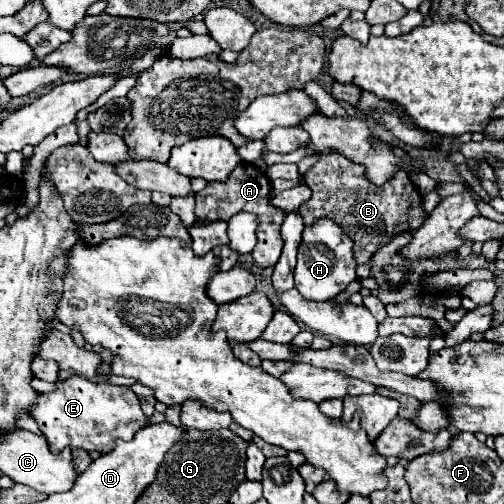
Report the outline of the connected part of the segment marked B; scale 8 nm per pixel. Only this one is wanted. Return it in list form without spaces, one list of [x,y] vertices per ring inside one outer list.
[[[330,152],[304,174],[304,182],[312,190],[312,198],[300,206],[304,226],[312,226],[318,218],[336,222],[352,238],[358,264],[366,264],[378,248],[386,246],[402,232],[414,232],[428,218],[422,206],[422,196],[406,172],[398,172],[394,180],[384,186],[372,186],[372,182],[364,178],[364,166]]]

